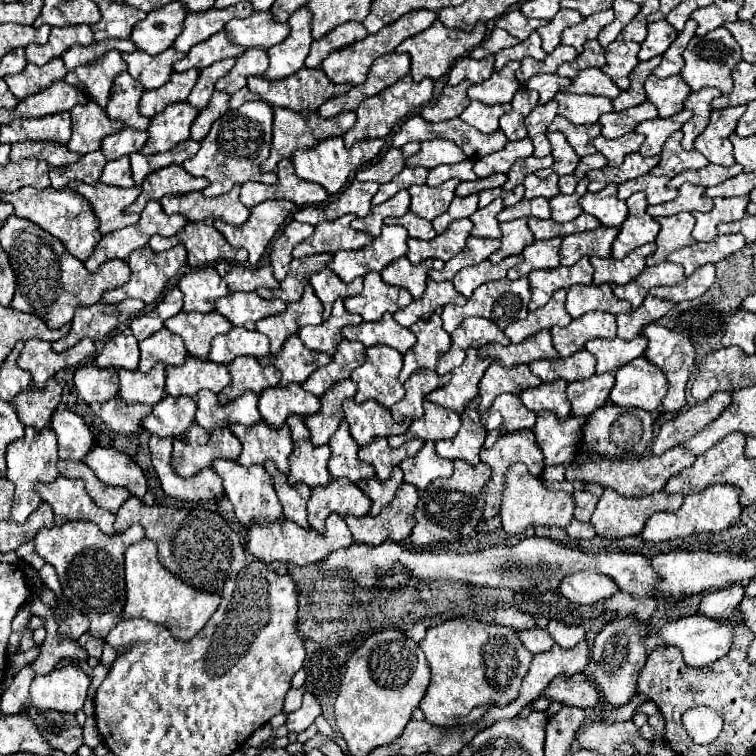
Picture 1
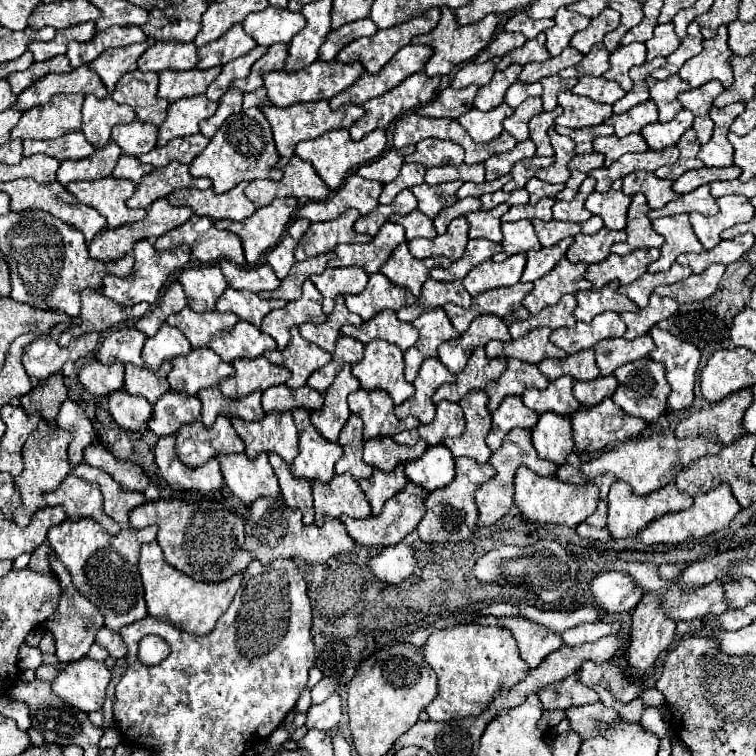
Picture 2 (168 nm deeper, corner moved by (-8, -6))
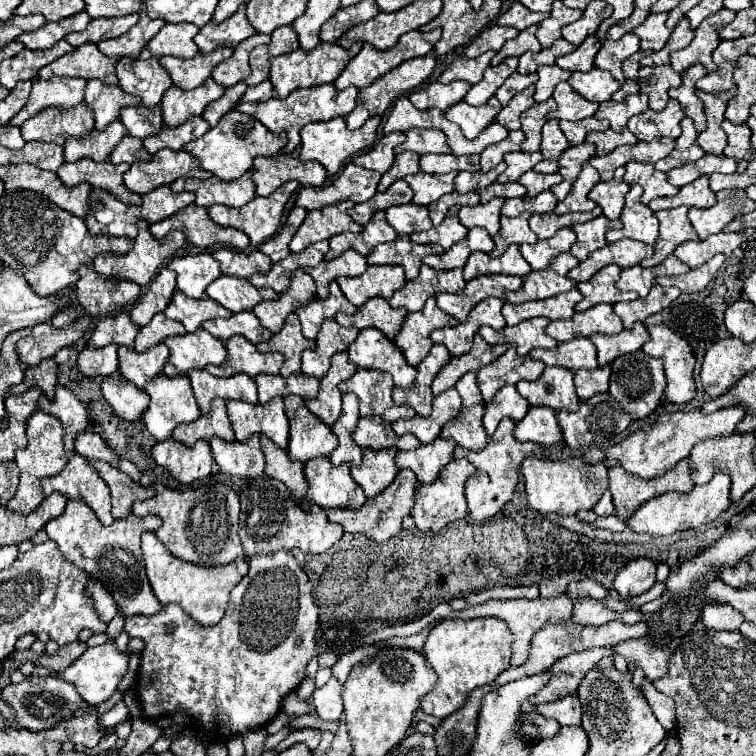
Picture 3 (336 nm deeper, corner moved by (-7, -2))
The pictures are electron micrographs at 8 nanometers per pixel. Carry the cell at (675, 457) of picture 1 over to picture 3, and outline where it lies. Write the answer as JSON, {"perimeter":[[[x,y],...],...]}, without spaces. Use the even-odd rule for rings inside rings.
{"perimeter":[[[725,407],[715,413],[701,413],[701,409],[695,411],[677,411],[663,415],[657,423],[635,431],[621,443],[607,449],[607,457],[617,459],[619,465],[637,477],[659,477],[667,469],[675,467],[677,461],[687,457],[691,449],[705,439],[711,437],[727,437],[735,431],[735,425],[745,417],[745,407]]]}

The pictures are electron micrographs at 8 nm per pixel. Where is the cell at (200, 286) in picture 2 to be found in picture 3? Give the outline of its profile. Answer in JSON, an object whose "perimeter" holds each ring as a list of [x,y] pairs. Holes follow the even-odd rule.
{"perimeter":[[[211,253],[175,257],[167,267],[177,273],[177,289],[193,299],[205,297],[207,285],[221,275],[219,263]]]}

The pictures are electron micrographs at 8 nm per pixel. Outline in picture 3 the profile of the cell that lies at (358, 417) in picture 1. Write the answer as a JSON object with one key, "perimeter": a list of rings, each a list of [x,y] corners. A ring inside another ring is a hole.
{"perimeter":[[[357,369],[349,381],[339,385],[341,393],[355,393],[359,399],[361,417],[377,415],[385,423],[393,423],[397,419],[411,419],[415,415],[409,405],[395,405],[391,399],[393,379],[385,371],[375,369]]]}

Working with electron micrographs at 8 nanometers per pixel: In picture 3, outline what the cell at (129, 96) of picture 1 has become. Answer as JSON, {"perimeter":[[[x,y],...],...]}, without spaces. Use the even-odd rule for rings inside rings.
{"perimeter":[[[125,57],[117,63],[117,77],[119,85],[127,93],[139,95],[145,107],[155,107],[163,93],[173,85],[169,73],[165,73],[165,67],[161,67],[157,57],[147,61]]]}

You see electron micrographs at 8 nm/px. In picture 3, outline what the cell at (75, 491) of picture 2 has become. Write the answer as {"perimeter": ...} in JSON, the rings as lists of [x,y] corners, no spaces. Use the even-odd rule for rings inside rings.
{"perimeter":[[[73,455],[65,469],[53,477],[45,477],[41,481],[41,489],[45,495],[53,491],[65,495],[67,499],[83,499],[91,505],[97,519],[103,525],[111,525],[111,493],[107,483],[99,477],[97,469],[91,465],[89,459],[81,455]]]}

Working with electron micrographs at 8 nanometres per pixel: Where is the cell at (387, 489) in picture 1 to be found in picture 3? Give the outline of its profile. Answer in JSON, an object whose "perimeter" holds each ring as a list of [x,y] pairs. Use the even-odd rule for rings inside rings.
{"perimeter":[[[363,449],[361,465],[351,467],[351,477],[363,489],[367,499],[379,495],[397,475],[395,465],[397,449]]]}

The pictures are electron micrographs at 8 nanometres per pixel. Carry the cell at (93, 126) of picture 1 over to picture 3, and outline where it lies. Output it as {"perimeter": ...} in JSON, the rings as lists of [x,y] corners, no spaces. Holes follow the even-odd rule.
{"perimeter":[[[89,81],[85,89],[85,103],[95,113],[95,129],[105,129],[119,117],[123,107],[135,107],[141,101],[125,93],[119,85],[105,85],[101,81]]]}

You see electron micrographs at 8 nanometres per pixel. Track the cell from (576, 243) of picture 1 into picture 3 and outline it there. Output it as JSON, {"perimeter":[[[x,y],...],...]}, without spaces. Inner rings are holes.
{"perimeter":[[[599,215],[599,217],[595,217],[593,221],[587,221],[587,223],[573,225],[571,229],[575,231],[577,241],[571,247],[571,255],[575,255],[579,261],[587,259],[589,253],[593,253],[595,249],[601,249],[607,243],[605,241],[605,233],[609,229],[619,229],[619,227],[621,227],[619,219],[611,221],[605,215]]]}

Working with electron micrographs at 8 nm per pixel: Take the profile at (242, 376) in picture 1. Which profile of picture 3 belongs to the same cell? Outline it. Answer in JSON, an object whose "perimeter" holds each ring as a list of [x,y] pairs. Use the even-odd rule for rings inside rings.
{"perimeter":[[[233,335],[225,343],[225,349],[227,349],[225,365],[205,367],[215,377],[231,377],[235,373],[245,373],[249,377],[255,377],[259,373],[277,375],[283,365],[281,353],[259,353],[257,347],[241,335]]]}

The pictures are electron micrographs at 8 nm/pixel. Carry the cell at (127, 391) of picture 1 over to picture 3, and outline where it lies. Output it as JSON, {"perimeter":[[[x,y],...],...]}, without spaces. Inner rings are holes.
{"perimeter":[[[157,343],[153,349],[145,353],[119,349],[119,371],[125,379],[129,379],[131,383],[143,389],[147,381],[151,381],[161,373],[167,357],[169,357],[169,349],[165,343]]]}

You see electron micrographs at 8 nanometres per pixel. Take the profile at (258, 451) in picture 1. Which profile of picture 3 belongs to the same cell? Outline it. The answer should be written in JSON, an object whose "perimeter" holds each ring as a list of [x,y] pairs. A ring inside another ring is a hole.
{"perimeter":[[[273,397],[273,401],[261,405],[249,405],[245,401],[227,401],[227,413],[237,441],[245,441],[255,433],[265,433],[273,443],[287,449],[289,441],[289,421],[283,411],[283,399]]]}

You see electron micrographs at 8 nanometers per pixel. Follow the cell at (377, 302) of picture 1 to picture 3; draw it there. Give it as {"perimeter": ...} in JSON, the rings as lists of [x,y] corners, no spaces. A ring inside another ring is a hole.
{"perimeter":[[[369,265],[359,277],[339,277],[337,279],[345,297],[355,305],[363,305],[371,297],[389,299],[393,291],[405,285],[405,273],[399,265]]]}

